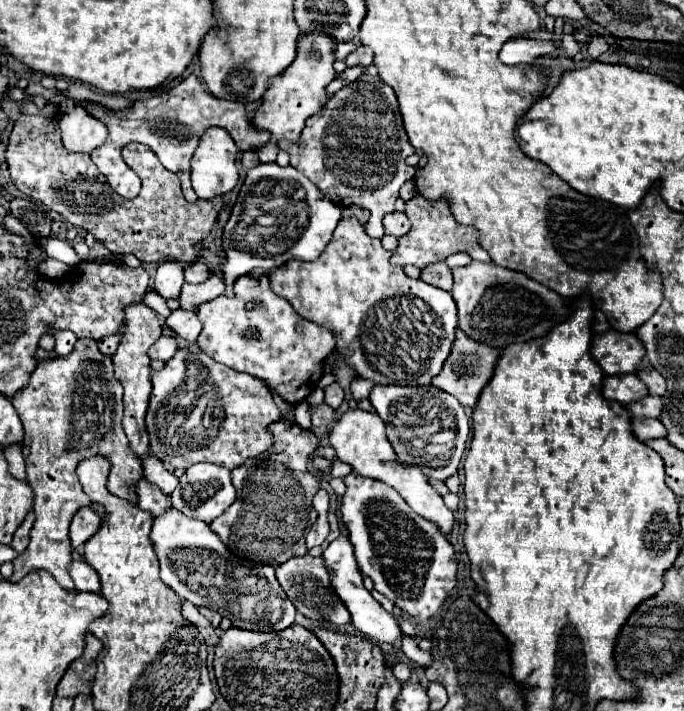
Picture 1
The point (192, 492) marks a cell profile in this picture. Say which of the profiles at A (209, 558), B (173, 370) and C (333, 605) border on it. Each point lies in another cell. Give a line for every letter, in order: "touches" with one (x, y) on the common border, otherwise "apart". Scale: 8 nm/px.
A: touches (189, 516)
B: touches (210, 462)
C: apart

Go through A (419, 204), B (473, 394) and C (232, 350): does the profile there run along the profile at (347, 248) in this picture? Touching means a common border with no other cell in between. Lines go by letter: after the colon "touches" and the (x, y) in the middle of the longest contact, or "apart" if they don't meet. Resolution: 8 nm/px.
A: touches (392, 263)
B: touches (445, 358)
C: touches (299, 314)

